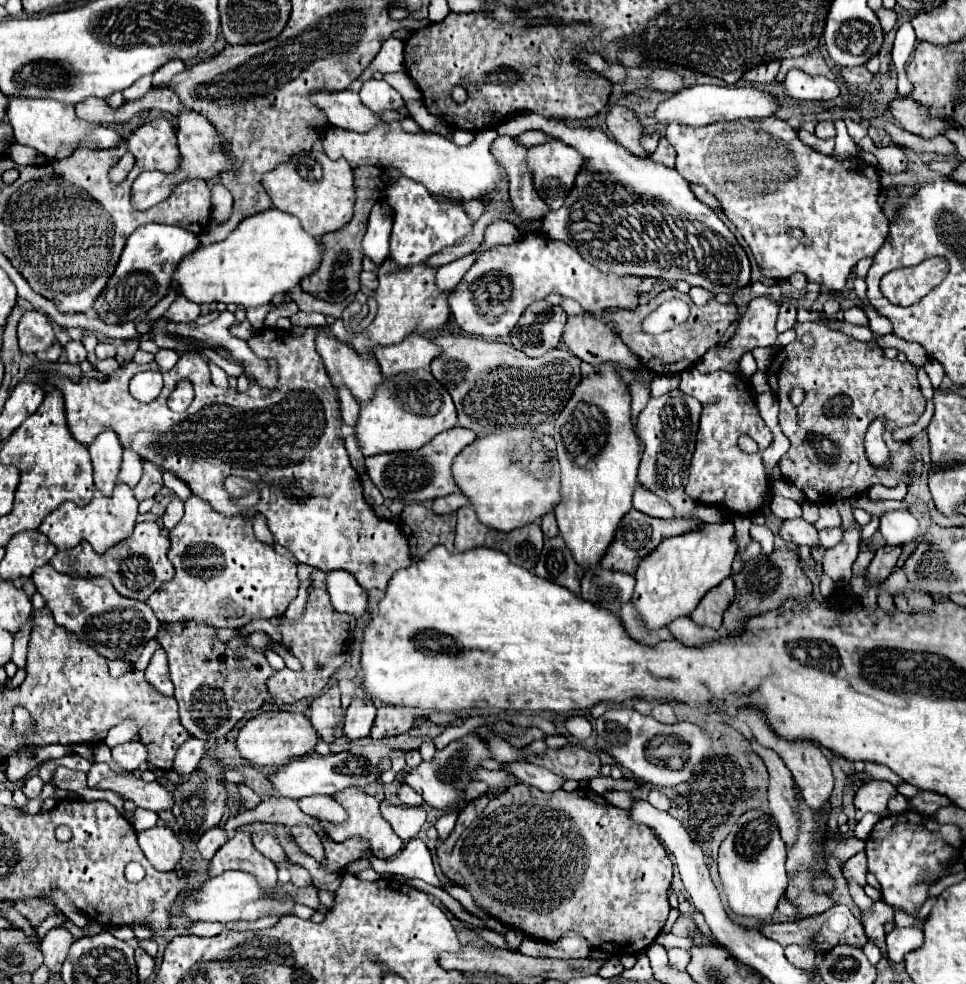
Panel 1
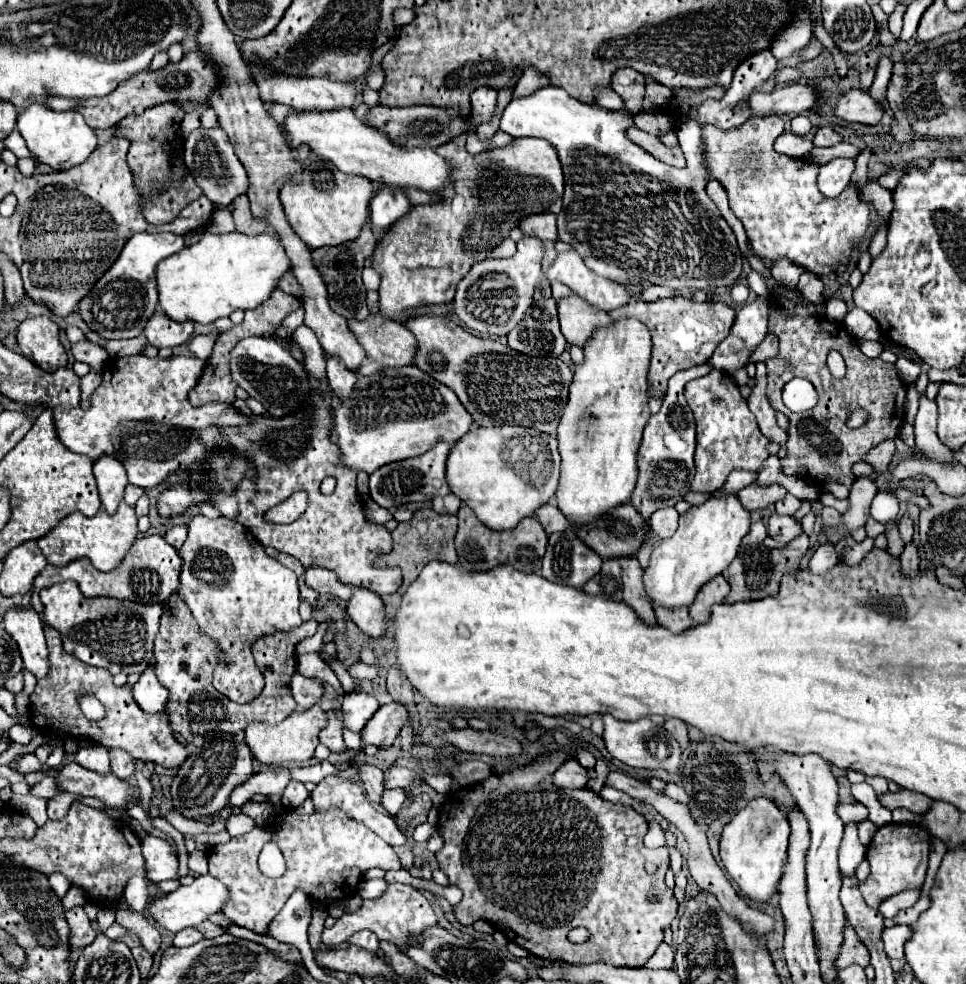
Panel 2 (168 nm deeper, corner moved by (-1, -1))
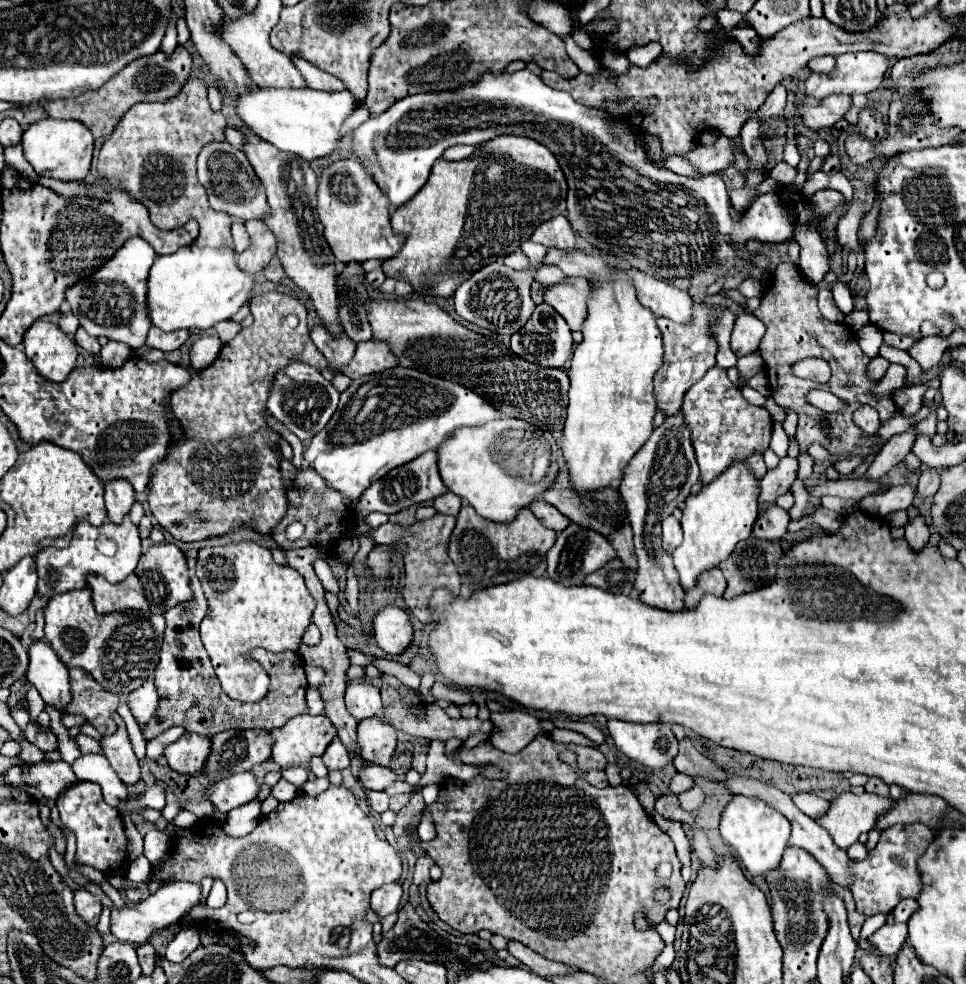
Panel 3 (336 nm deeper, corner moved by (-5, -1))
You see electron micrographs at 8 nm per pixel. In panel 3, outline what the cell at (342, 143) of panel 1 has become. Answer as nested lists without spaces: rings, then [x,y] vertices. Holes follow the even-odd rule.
[[[255,88],[249,94],[241,96],[237,114],[257,136],[271,142],[283,152],[293,152],[303,160],[315,160],[331,156],[341,144],[343,138],[339,130],[347,116],[355,110],[355,98],[351,92],[321,92],[303,88],[299,92],[291,90],[261,90]]]

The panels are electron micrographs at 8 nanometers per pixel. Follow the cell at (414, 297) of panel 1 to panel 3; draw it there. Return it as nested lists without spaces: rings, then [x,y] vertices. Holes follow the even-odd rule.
[[[497,136],[495,140],[485,142],[479,150],[481,152],[475,152],[465,160],[438,159],[431,168],[427,184],[419,190],[419,196],[391,214],[393,232],[403,234],[405,244],[399,250],[399,256],[383,260],[387,278],[409,282],[413,290],[423,296],[449,298],[455,294],[457,286],[481,266],[515,252],[539,224],[565,212],[567,182],[557,158],[543,144],[531,138]]]

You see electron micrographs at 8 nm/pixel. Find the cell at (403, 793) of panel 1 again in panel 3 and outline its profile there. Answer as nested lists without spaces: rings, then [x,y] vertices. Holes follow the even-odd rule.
[[[369,792],[371,808],[375,812],[379,812],[379,814],[385,812],[385,810],[389,810],[389,800],[391,800],[391,796],[387,792]]]

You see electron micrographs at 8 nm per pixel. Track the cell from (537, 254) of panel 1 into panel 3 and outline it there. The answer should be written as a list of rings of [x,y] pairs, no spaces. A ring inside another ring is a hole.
[[[525,240],[520,246],[524,254],[531,260],[531,266],[527,270],[513,270],[501,262],[493,262],[477,270],[469,280],[465,280],[453,300],[455,300],[455,312],[467,320],[473,322],[481,328],[487,328],[491,332],[499,334],[515,334],[525,320],[531,316],[535,304],[529,296],[529,286],[535,280],[537,270],[543,266],[543,260],[547,254],[548,248],[543,244],[535,243],[531,240]]]

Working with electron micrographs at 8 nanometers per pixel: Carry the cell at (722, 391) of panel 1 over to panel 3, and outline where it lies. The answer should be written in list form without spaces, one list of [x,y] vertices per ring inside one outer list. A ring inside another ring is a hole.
[[[713,366],[711,370],[707,370],[707,374],[703,376],[703,380],[699,380],[699,384],[693,384],[683,398],[683,414],[687,420],[687,426],[691,428],[691,440],[693,440],[693,448],[697,454],[697,462],[701,468],[701,484],[709,484],[713,482],[717,476],[721,476],[733,462],[741,462],[751,454],[763,454],[769,446],[771,440],[771,430],[773,430],[773,422],[771,416],[767,414],[765,408],[761,406],[753,406],[749,404],[743,396],[741,390],[727,378],[727,372],[719,366]]]

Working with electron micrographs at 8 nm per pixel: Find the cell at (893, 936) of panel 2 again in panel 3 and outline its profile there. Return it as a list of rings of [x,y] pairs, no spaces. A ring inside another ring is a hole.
[[[885,924],[873,936],[871,942],[885,956],[895,956],[907,942],[907,924]]]

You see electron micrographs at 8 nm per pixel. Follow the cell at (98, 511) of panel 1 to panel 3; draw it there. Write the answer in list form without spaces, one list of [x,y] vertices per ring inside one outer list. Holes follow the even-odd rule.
[[[129,514],[121,524],[105,522],[101,526],[91,526],[89,522],[79,522],[73,530],[71,544],[67,548],[45,548],[35,556],[39,584],[37,592],[51,598],[55,592],[67,592],[85,586],[87,574],[101,574],[109,582],[125,580],[137,566],[141,556],[141,538],[137,526],[131,522]]]

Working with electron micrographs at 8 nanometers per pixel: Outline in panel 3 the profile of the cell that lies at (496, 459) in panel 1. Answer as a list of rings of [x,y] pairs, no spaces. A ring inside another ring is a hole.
[[[499,418],[479,428],[459,428],[439,448],[439,472],[453,494],[467,500],[487,520],[509,524],[521,508],[541,498],[559,476],[559,446],[551,432],[525,420]]]

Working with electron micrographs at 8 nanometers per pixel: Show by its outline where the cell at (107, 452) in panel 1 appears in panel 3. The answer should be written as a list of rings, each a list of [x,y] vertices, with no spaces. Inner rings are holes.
[[[107,480],[105,484],[105,506],[107,506],[107,516],[111,522],[119,524],[123,516],[131,510],[135,502],[135,490],[127,480]]]

